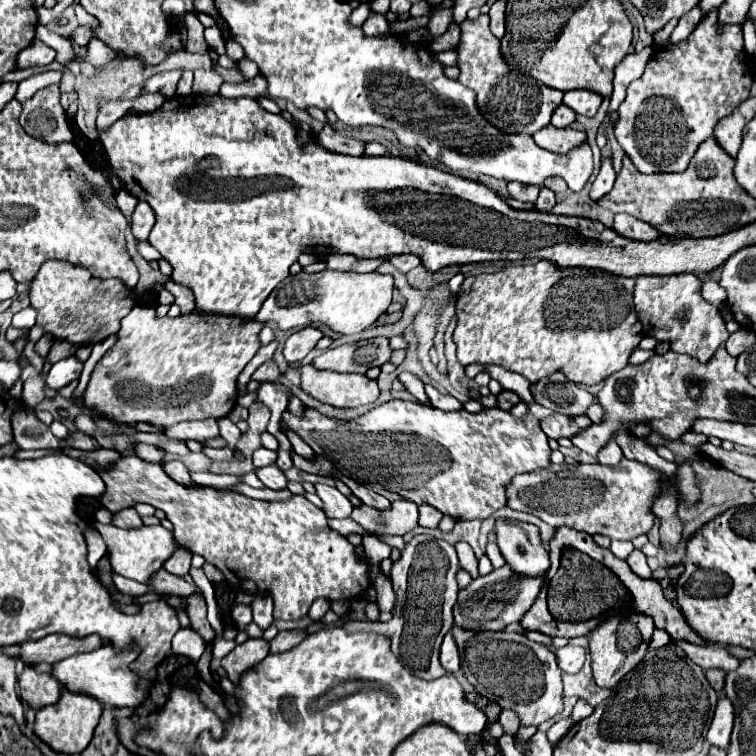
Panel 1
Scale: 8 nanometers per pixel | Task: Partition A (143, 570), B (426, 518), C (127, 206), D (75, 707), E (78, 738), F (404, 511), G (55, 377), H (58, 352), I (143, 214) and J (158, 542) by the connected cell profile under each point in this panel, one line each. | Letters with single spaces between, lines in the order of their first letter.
A J
B
C
D E
F
G
H
I

